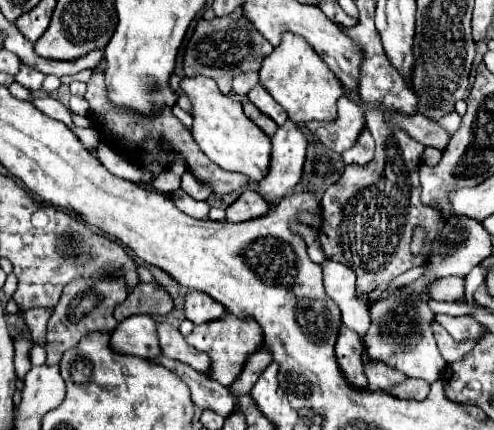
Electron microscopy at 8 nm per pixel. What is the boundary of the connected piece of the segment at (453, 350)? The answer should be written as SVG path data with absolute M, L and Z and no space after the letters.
M433 322L433 332L435 332L435 340L437 340L437 348L441 352L441 356L451 364L451 362L457 362L459 358L463 358L465 352L469 352L477 340L467 340L467 342L455 342L451 338L451 334L439 324L439 322Z

